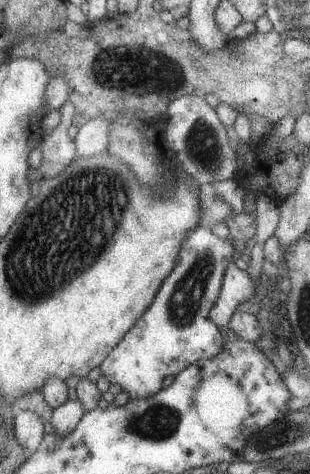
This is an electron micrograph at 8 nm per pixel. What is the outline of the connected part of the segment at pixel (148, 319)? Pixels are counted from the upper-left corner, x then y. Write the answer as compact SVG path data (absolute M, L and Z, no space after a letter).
M198 225L191 229L179 245L175 267L164 277L151 305L98 365L101 377L117 384L129 400L145 399L161 389L164 377L175 377L189 364L215 357L223 349L225 339L209 319L209 310L217 301L235 244L229 237L218 237L210 228Z

